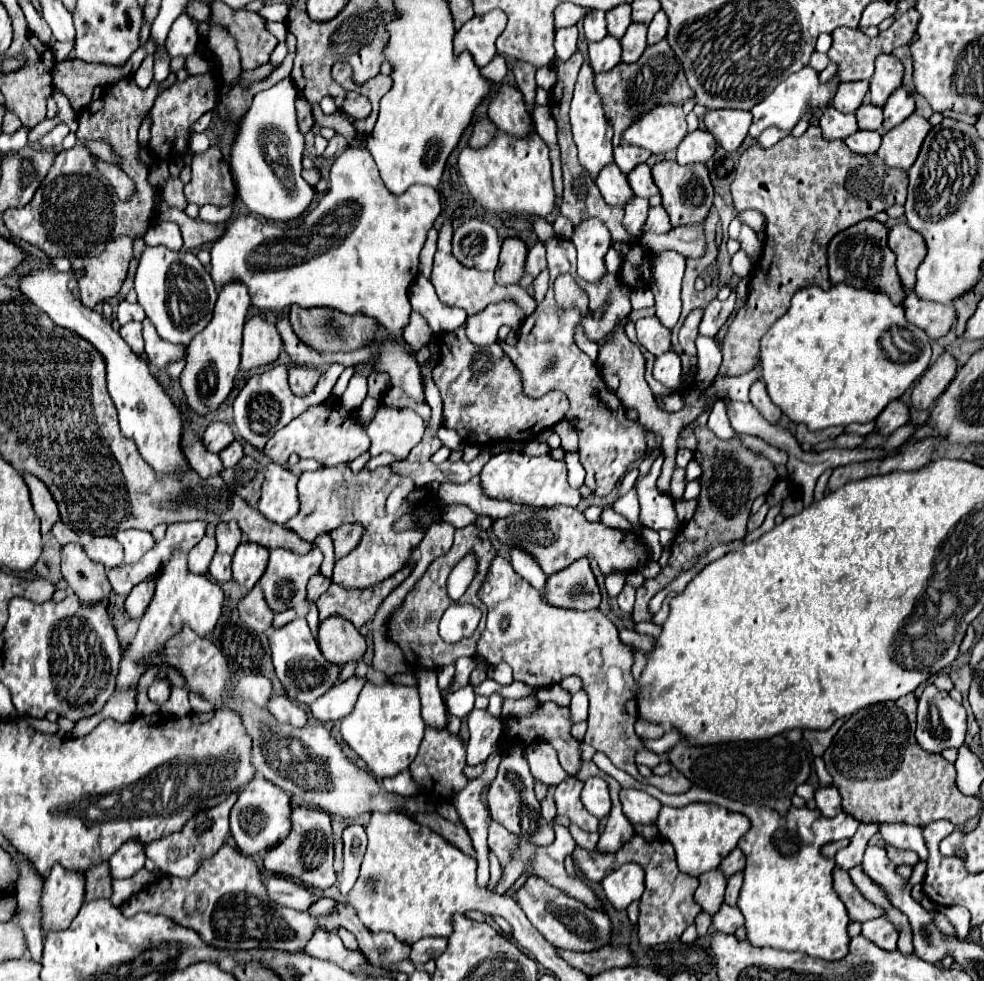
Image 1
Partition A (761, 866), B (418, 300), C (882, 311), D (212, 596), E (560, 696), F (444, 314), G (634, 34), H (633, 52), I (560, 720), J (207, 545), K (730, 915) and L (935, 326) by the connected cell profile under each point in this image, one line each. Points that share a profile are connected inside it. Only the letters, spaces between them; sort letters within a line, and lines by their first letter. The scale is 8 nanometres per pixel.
A
B F
C
D
E
G H
I
J
K
L

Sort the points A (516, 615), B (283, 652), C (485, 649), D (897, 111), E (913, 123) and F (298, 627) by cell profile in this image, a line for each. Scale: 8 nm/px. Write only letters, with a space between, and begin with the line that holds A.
A C
B F
D
E

